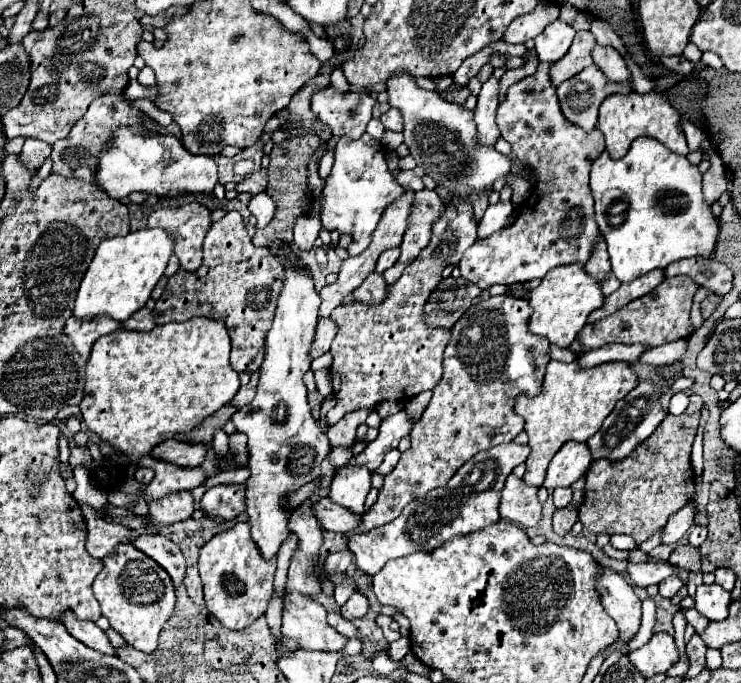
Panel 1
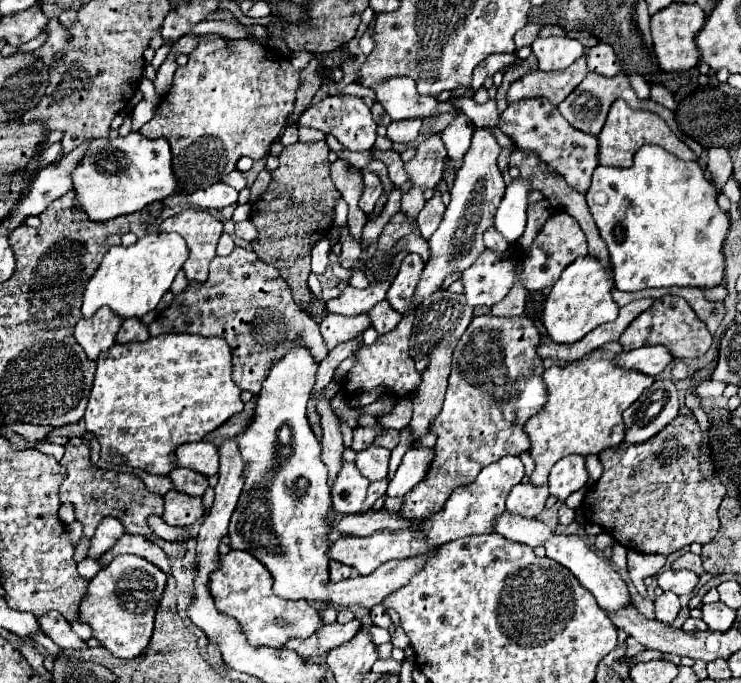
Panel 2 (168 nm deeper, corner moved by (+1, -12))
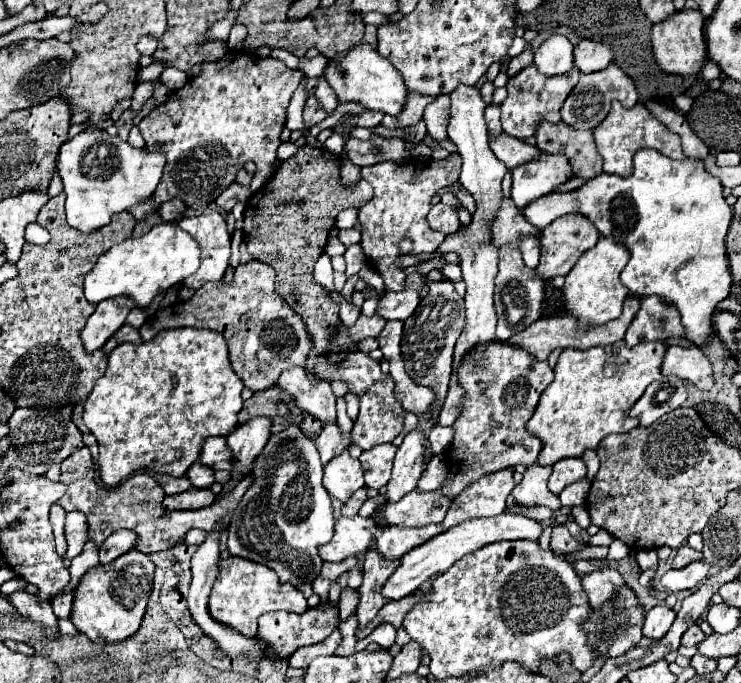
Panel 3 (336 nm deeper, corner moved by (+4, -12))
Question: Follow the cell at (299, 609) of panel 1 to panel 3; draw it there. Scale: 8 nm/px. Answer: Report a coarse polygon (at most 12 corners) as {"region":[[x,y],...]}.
{"region":[[229,556],[209,614],[257,636],[257,618],[309,608],[263,564]]}

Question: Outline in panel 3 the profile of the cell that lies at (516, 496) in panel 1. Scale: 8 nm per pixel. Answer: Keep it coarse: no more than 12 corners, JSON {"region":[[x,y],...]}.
{"region":[[533,464],[513,488],[521,506],[561,508],[547,488],[551,466]]}

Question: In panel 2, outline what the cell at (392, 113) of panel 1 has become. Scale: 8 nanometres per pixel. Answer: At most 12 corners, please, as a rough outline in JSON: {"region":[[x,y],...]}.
{"region":[[400,120],[388,126],[392,142],[412,142],[420,132],[420,120]]}

